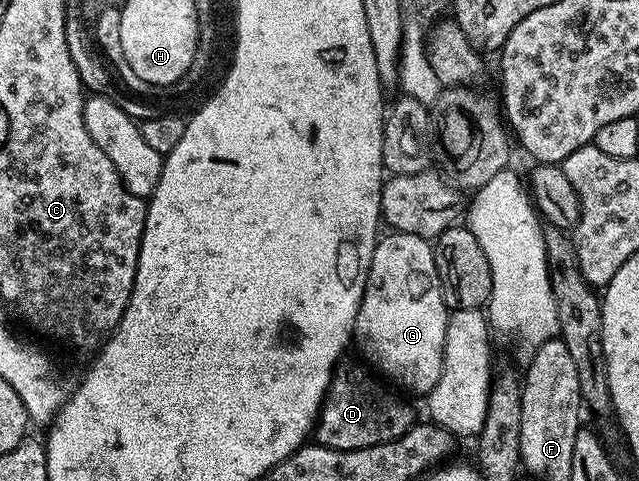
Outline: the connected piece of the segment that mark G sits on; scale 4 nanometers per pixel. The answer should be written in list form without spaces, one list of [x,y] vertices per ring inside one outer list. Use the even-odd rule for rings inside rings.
[[[388,232],[385,238],[383,235],[377,241],[374,256],[370,260],[366,288],[358,308],[356,326],[352,330],[354,346],[360,349],[359,357],[373,371],[381,375],[384,373],[389,378],[387,379],[389,383],[397,382],[392,384],[401,391],[409,390],[412,394],[426,396],[434,388],[434,384],[438,384],[438,376],[442,376],[449,313],[448,307],[444,305],[442,288],[434,264],[433,243],[429,239],[419,238],[413,234]]]

